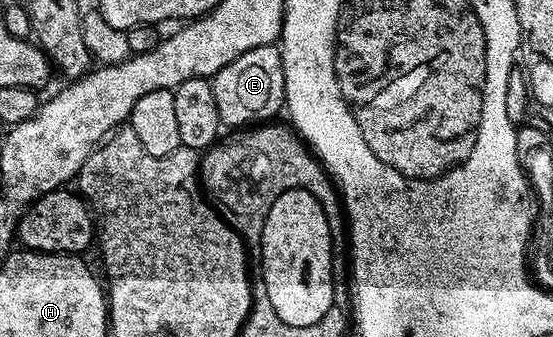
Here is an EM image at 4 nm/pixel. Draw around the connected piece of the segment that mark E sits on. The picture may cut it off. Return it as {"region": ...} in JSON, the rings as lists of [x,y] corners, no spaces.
{"region":[[[274,45],[248,49],[248,53],[236,57],[236,61],[224,65],[224,69],[217,71],[212,77],[212,82],[214,84],[214,92],[216,93],[216,109],[220,109],[222,126],[226,129],[230,129],[230,127],[238,127],[234,129],[246,129],[251,125],[265,124],[267,121],[273,120],[270,118],[278,110],[280,112],[283,110],[286,102],[286,78],[284,77],[284,69],[282,68],[282,52]]]}

